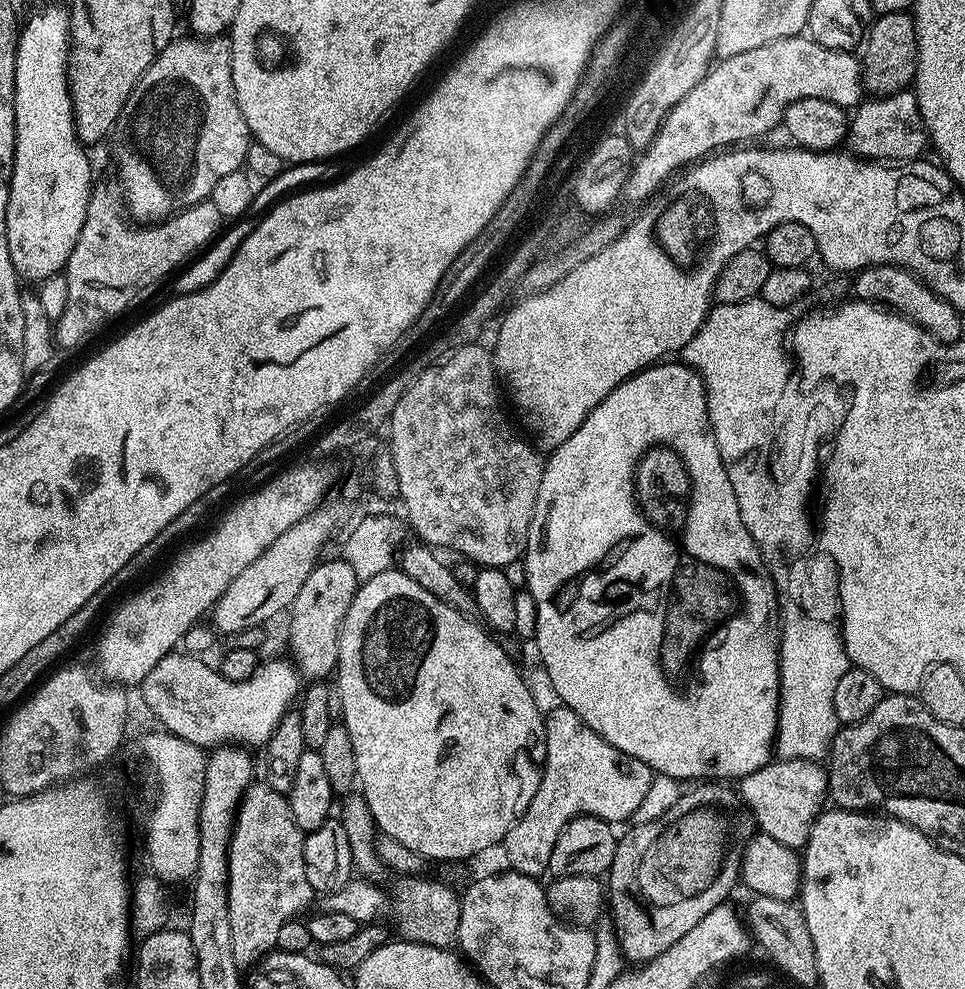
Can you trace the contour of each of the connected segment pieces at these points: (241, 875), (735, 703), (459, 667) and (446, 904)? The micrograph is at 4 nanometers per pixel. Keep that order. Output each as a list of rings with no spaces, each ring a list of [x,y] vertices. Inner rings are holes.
[[[253,782],[240,803],[228,851],[230,930],[234,934],[234,962],[241,970],[251,969],[273,951],[278,942],[278,930],[282,930],[287,920],[299,917],[300,911],[314,900],[310,878],[306,878],[304,838],[305,833],[300,831],[292,817],[287,795],[274,790],[266,782]]]
[[[657,362],[650,368],[644,368],[641,372],[635,372],[629,380],[624,380],[595,408],[562,442],[562,446],[551,449],[550,455],[544,460],[544,473],[542,474],[542,486],[538,486],[538,502],[534,506],[534,518],[530,522],[528,531],[528,545],[524,547],[522,563],[525,568],[526,591],[533,596],[534,606],[537,607],[537,630],[534,637],[536,652],[544,663],[544,672],[556,691],[556,696],[563,707],[574,710],[578,718],[590,730],[594,730],[607,744],[614,746],[619,752],[625,752],[642,761],[653,773],[661,776],[673,776],[678,781],[700,782],[705,778],[711,778],[716,782],[732,782],[737,778],[758,770],[763,764],[769,763],[774,752],[776,739],[776,723],[780,713],[780,633],[781,625],[776,625],[776,612],[778,613],[778,597],[776,595],[776,583],[772,581],[769,565],[766,563],[765,553],[762,551],[756,539],[746,530],[746,522],[742,522],[742,514],[738,510],[738,498],[734,498],[734,486],[730,486],[730,478],[726,474],[726,466],[722,462],[722,454],[718,450],[718,442],[714,438],[708,417],[708,399],[706,390],[699,372],[689,368],[683,362]]]
[[[389,570],[363,581],[357,587],[356,596],[352,600],[340,631],[340,649],[336,659],[334,684],[342,692],[344,729],[350,734],[350,742],[354,742],[359,791],[364,797],[377,829],[383,835],[402,842],[402,846],[414,850],[414,854],[424,857],[428,862],[468,860],[471,856],[494,847],[495,844],[497,847],[503,841],[505,834],[516,825],[525,795],[524,771],[535,759],[536,761],[543,759],[546,755],[544,716],[536,705],[527,682],[520,677],[515,662],[504,653],[503,646],[495,640],[497,637],[485,631],[479,623],[476,625],[472,619],[471,615],[450,607],[434,594],[430,594],[430,590],[422,590],[422,586],[418,586],[418,582],[414,582],[414,578],[410,578],[404,572]]]
[[[400,878],[396,889],[390,892],[390,912],[396,915],[399,939],[412,944],[425,944],[435,948],[451,949],[458,941],[458,918],[461,897],[452,888],[434,880]]]

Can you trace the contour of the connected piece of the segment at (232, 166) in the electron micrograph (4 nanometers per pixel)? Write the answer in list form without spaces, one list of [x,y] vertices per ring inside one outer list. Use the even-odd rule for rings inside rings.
[[[229,37],[191,39],[173,38],[156,54],[154,63],[148,67],[146,74],[142,74],[130,98],[126,98],[126,106],[118,121],[118,131],[115,133],[116,172],[120,175],[126,211],[136,222],[166,220],[182,208],[209,199],[218,178],[245,167],[250,133],[236,101]]]

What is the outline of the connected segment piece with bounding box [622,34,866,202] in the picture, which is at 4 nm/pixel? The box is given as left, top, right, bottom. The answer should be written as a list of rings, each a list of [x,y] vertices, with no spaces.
[[[801,34],[778,38],[766,46],[758,46],[758,50],[746,50],[742,54],[726,56],[713,63],[702,82],[698,82],[698,86],[694,86],[694,90],[690,90],[690,94],[686,94],[682,102],[678,102],[668,111],[658,134],[654,134],[648,147],[635,157],[632,170],[624,183],[623,199],[647,201],[661,191],[665,182],[673,179],[677,170],[691,166],[717,150],[724,150],[741,142],[759,141],[756,140],[759,136],[766,135],[775,124],[777,127],[783,121],[786,106],[790,106],[790,102],[798,102],[798,98],[826,98],[826,102],[834,102],[845,110],[855,109],[865,99],[866,93],[860,73],[862,64],[854,57],[852,52],[830,50],[814,42],[811,36]]]

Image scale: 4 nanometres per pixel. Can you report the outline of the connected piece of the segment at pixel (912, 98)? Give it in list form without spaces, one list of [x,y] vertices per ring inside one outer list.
[[[905,90],[865,99],[851,113],[846,144],[855,155],[868,162],[911,162],[923,157],[924,147],[927,149],[930,141],[918,110],[915,91]]]

